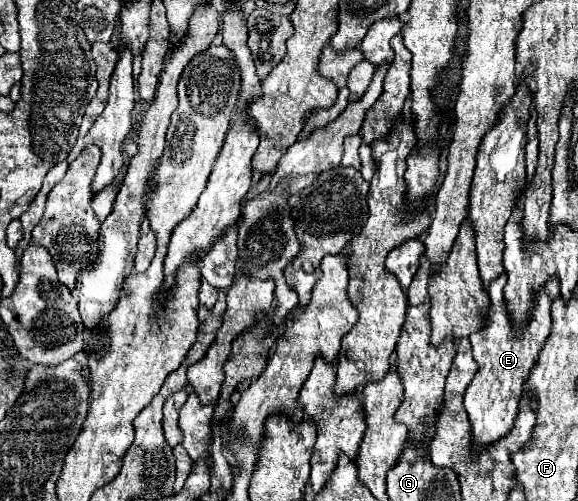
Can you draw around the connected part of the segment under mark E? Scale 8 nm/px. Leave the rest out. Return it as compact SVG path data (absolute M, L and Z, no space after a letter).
M503 273L489 285L491 305L487 309L483 329L479 331L479 335L469 335L473 345L473 357L479 363L479 371L467 387L465 409L469 413L473 441L477 449L495 443L513 427L513 421L519 413L517 407L523 391L523 381L529 377L529 371L545 345L551 329L551 301L559 295L559 281L551 277L551 281L547 281L547 285L539 289L539 297L535 299L535 313L531 313L531 323L527 323L527 329L523 329L523 337L515 337L515 329L511 329L511 317L507 317L507 303L503 297L505 281L507 277Z

